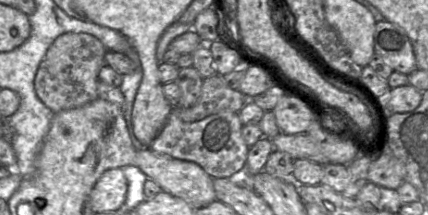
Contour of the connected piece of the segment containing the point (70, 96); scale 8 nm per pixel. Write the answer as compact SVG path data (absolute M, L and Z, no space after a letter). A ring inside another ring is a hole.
M64 33L49 46L34 79L38 98L53 112L83 106L99 98L98 72L104 62L107 48L88 33Z

